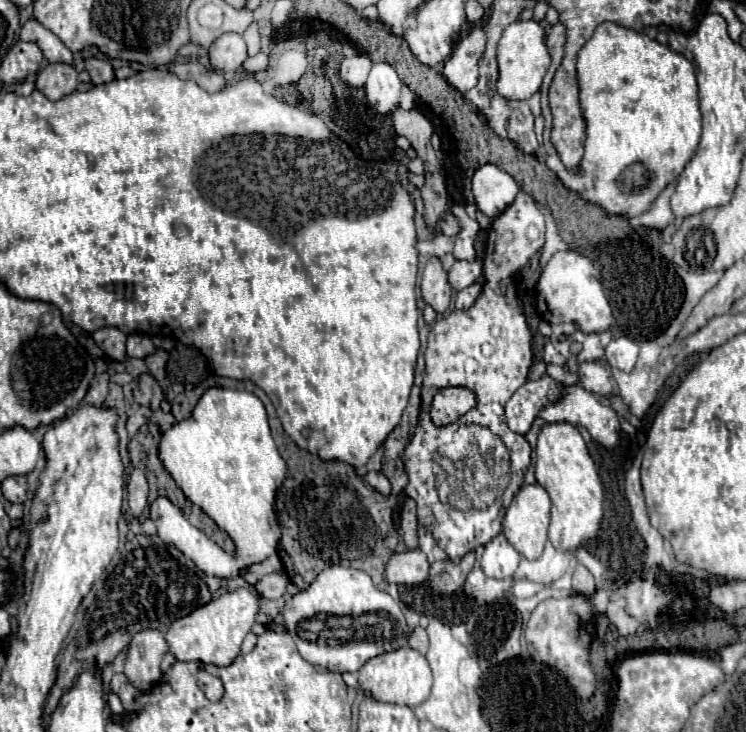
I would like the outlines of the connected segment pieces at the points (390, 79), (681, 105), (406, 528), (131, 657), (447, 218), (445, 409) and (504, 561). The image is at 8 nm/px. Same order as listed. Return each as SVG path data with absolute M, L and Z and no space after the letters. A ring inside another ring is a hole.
M376 63L364 87L372 109L376 109L378 113L392 113L396 109L402 81L392 65Z
M562 23L552 25L546 43L552 55L552 65L540 88L542 115L546 117L546 165L568 189L580 193L582 199L604 207L608 213L626 217L644 213L656 195L668 183L678 179L698 147L702 129L694 65L684 55L648 35L640 35L616 23L598 25L592 39L578 51L576 63L580 105L586 119L584 157L578 163L578 169L566 169L548 139L548 119L552 117L548 107L548 87L562 63L566 45L566 29ZM634 163L642 163L650 177L636 195L628 195L618 177Z
M408 499L402 507L402 537L408 549L416 549L418 547L418 535L416 535L416 503L412 499Z
M156 629L140 631L138 635L134 635L128 645L124 675L138 691L146 691L160 681L160 663L166 651L168 645L164 641L164 635Z
M446 213L446 215L440 219L438 227L440 227L440 231L442 231L444 235L458 235L458 233L460 233L460 223L458 223L458 219L456 219L452 213Z
M446 387L440 389L434 395L432 407L430 407L430 417L434 425L444 427L454 421L458 421L466 411L472 409L474 405L474 393L464 387Z
M500 533L486 547L480 557L480 567L484 575L492 579L508 579L514 575L520 563L520 553L508 543L508 539Z

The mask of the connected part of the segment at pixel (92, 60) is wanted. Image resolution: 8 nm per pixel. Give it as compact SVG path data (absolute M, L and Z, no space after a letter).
M88 57L84 61L86 65L86 71L90 73L90 79L92 83L100 85L100 83L108 83L114 79L114 69L112 65L106 61L106 59L98 59L98 57Z

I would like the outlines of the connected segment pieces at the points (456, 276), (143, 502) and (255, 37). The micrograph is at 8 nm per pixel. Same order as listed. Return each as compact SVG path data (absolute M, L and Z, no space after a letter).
M456 261L448 271L448 281L456 291L462 291L464 287L476 283L480 275L482 275L480 261Z
M134 469L128 481L128 507L132 515L140 515L148 507L148 481L142 469Z
M252 23L246 31L244 31L244 41L248 43L248 53L256 55L260 51L260 33L258 33L258 25Z

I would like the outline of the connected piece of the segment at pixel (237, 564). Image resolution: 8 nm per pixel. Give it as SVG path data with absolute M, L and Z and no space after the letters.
M220 387L208 389L196 403L192 415L176 425L172 425L162 435L160 459L164 463L166 471L172 475L172 479L184 491L184 495L192 503L196 503L220 529L224 529L230 535L236 551L226 553L220 545L216 545L212 539L208 539L200 529L192 527L184 519L184 515L180 513L178 507L174 507L170 501L162 501L162 497L158 497L150 505L150 519L156 523L158 537L164 543L178 547L206 575L214 575L214 577L222 577L222 579L238 577L250 565L262 563L270 555L278 553L280 525L276 521L275 499L276 489L282 485L282 481L286 477L286 463L278 455L274 439L270 435L264 405L256 395L246 393L246 391L236 391L236 389L220 389Z

